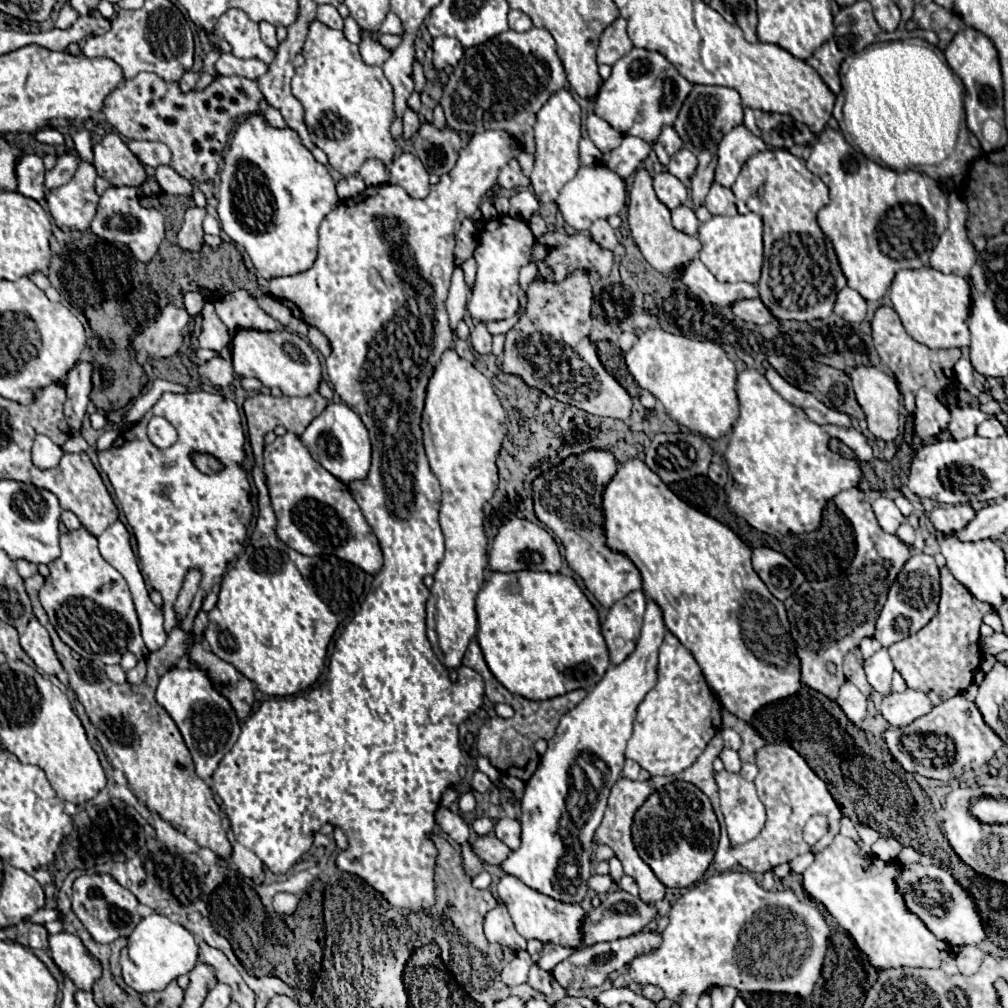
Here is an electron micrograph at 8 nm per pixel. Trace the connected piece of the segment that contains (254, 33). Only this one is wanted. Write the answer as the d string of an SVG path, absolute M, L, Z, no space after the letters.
M226 10L220 20L214 26L214 36L210 36L210 42L214 40L228 40L232 46L232 54L236 58L258 58L266 64L274 60L274 50L270 50L262 40L260 40L260 30L258 24L252 22L242 10Z

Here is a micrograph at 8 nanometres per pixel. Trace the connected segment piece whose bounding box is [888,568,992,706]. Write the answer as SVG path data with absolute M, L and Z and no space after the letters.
M948 568L940 570L942 592L936 616L920 630L916 636L908 636L888 648L894 668L902 674L908 688L924 692L932 706L942 704L944 700L962 694L974 680L974 672L982 662L980 654L980 624L986 612L992 612L990 604L978 602L950 572Z

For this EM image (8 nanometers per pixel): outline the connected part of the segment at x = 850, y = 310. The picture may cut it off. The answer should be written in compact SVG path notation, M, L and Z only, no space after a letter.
M846 286L838 292L834 312L848 322L862 322L866 318L866 300L856 290Z

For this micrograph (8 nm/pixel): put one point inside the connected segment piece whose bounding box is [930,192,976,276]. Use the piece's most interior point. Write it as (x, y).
(954, 254)

